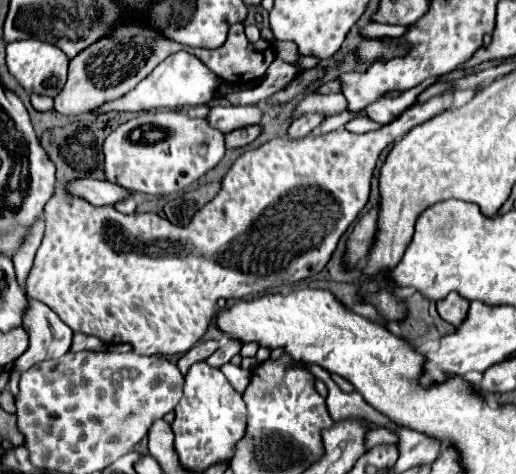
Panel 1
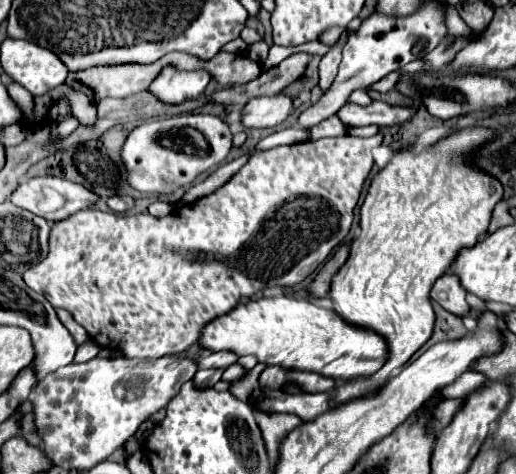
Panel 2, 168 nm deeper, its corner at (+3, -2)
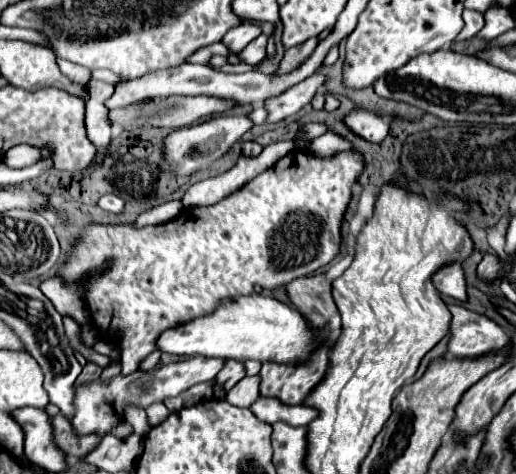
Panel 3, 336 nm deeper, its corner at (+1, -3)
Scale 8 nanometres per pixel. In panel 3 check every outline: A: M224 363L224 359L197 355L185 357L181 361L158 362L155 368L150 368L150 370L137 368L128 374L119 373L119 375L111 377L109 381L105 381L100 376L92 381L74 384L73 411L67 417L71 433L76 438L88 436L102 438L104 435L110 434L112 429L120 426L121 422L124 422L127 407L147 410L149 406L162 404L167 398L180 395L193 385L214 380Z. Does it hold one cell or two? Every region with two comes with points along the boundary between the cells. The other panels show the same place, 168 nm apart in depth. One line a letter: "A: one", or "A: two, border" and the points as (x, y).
A: one

